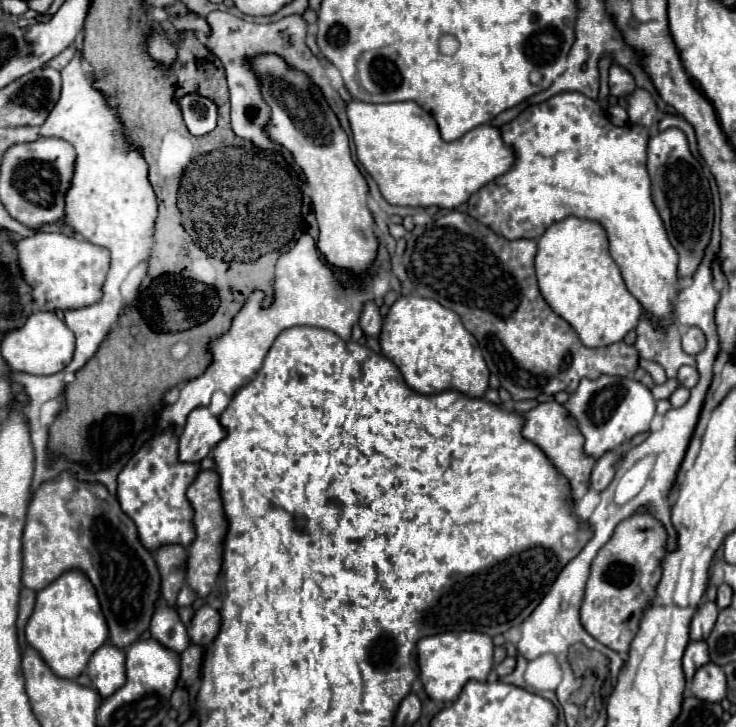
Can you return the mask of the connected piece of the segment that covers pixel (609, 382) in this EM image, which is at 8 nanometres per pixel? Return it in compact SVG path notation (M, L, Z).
M602 375L598 379L582 379L578 391L570 395L564 407L572 417L576 417L578 427L586 437L586 455L600 457L606 451L618 449L622 441L650 429L650 421L656 413L656 399L652 397L650 389L636 379Z

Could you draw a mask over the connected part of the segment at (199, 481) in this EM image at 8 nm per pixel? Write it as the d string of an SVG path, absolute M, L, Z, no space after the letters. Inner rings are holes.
M208 469L208 471L200 471L200 475L196 477L196 481L190 485L188 489L188 499L194 507L194 525L196 525L196 541L190 545L190 557L188 557L188 569L186 569L186 583L200 595L200 597L206 597L218 575L220 575L220 567L222 567L222 545L224 545L224 537L226 537L226 531L228 531L228 521L226 521L226 515L224 515L224 505L220 507L220 477L214 469ZM204 487L206 487L206 501L204 501ZM206 517L206 521L204 521Z

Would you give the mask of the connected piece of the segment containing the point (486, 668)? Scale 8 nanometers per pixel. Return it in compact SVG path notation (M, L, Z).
M450 631L430 635L418 641L418 663L420 663L420 679L424 683L426 693L434 701L456 701L462 693L462 687L470 681L486 681L488 673L494 665L494 645L492 637L478 631Z

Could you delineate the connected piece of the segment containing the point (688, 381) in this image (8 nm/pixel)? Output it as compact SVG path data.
M684 365L684 367L680 367L680 371L678 371L678 379L680 379L680 385L682 385L682 387L692 389L692 387L698 383L698 369Z

